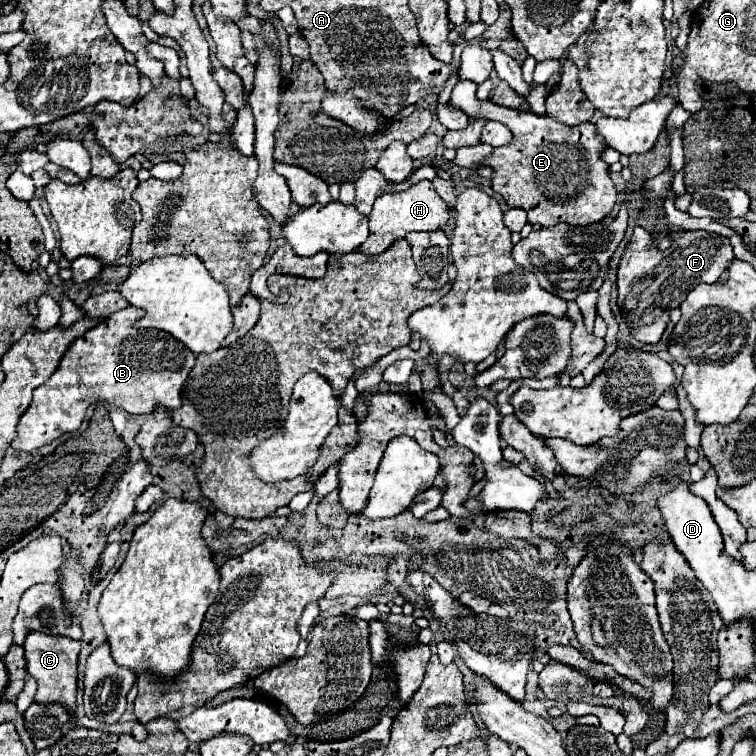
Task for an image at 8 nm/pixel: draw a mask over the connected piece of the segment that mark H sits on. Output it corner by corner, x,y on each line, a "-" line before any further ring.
418,181
416,185
412,185
406,191
380,195
376,199
368,219
370,219
370,237
366,239
366,243
360,245
358,251
366,253
366,255
378,255
378,253
386,251
386,247
390,247
396,239
404,237
410,231
436,231
436,229
442,229
448,223
450,213
448,213
446,203
434,191
432,183
430,181

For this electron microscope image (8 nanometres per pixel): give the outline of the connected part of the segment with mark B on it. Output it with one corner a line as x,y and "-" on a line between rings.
126,307
104,319
82,337
74,339
50,379
34,391
30,407
18,421
18,435
12,447
34,451
64,433
76,431
92,403
110,403
132,415
152,413
156,407
180,407
180,387
194,367
196,355
160,329
138,329
134,323
142,309

